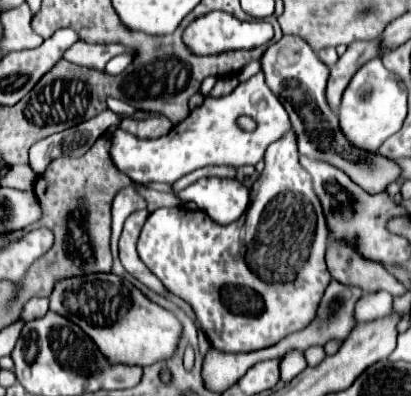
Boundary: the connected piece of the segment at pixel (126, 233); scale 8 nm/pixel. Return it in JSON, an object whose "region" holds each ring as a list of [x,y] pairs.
{"region":[[[141,209],[141,211],[135,211],[135,213],[129,215],[129,219],[127,219],[127,223],[125,223],[125,229],[123,229],[123,235],[121,235],[121,241],[119,241],[119,259],[121,259],[123,267],[125,267],[133,277],[137,277],[141,283],[145,283],[147,287],[155,289],[157,293],[169,297],[169,299],[175,301],[177,305],[185,307],[185,311],[195,319],[195,315],[191,313],[191,309],[187,309],[187,303],[185,303],[185,301],[179,301],[179,297],[163,291],[163,285],[159,283],[159,279],[153,277],[153,273],[145,267],[145,263],[143,263],[143,261],[139,259],[139,255],[137,255],[137,239],[139,239],[139,233],[141,233],[141,227],[143,227],[147,215],[149,215],[147,209]]]}

